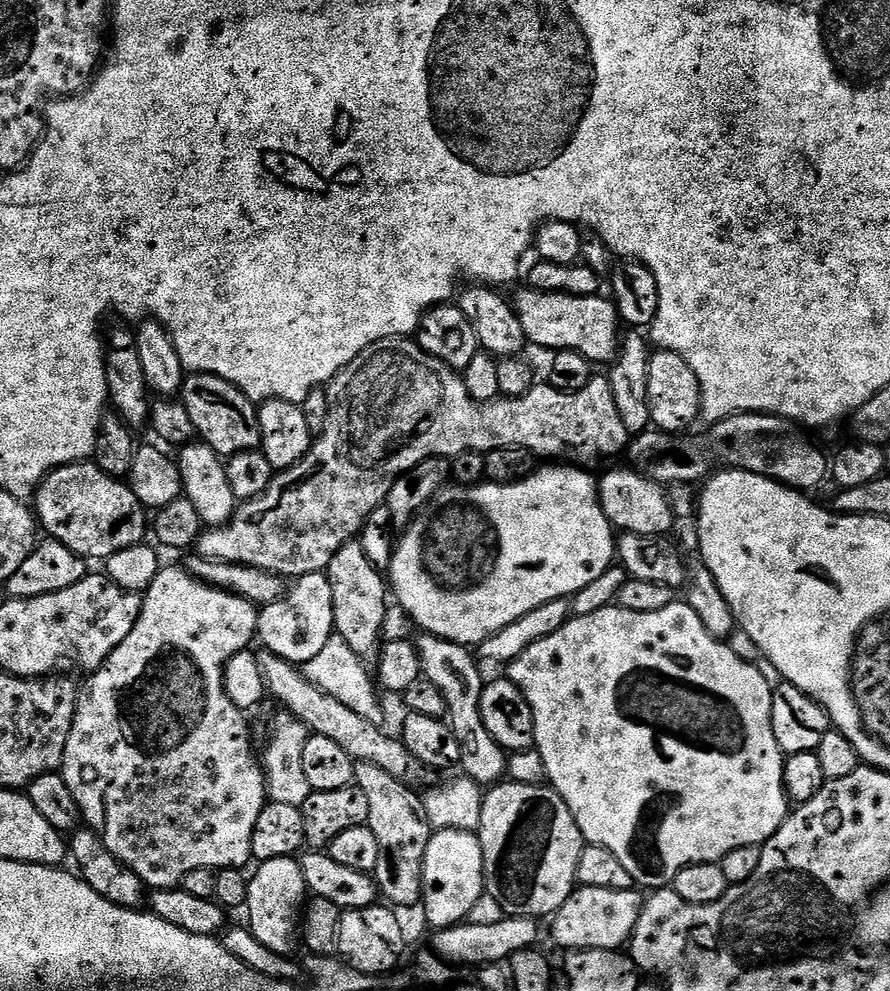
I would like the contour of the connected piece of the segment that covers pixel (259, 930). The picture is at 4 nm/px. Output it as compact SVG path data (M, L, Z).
M291 856L274 858L263 861L257 868L260 869L254 874L251 873L248 882L248 899L246 901L248 921L246 921L246 927L252 933L252 937L260 942L266 950L274 950L278 954L291 957L293 955L292 935L295 932L297 935L298 932L297 921L295 924L292 919L295 916L297 919L308 892L304 875L300 869L300 861Z

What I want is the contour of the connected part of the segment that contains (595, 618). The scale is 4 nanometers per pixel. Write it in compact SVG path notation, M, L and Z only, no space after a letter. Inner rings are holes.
M673 602L670 606L666 606L666 610L654 610L654 614L638 614L634 610L609 606L602 610L594 610L594 614L572 616L565 620L561 628L554 630L554 634L550 634L548 638L542 638L540 642L534 642L529 648L522 650L522 654L518 654L518 658L514 658L511 664L507 665L507 679L513 680L518 686L518 690L522 690L526 702L530 702L530 710L534 714L534 730L536 731L534 747L542 754L542 762L546 766L547 783L556 789L556 793L566 802L566 806L570 806L570 814L574 814L574 822L581 834L584 835L585 841L588 844L597 844L610 850L610 854L614 854L614 858L618 858L618 862L622 862L622 866L632 875L633 881L637 885L645 884L645 889L655 890L671 885L674 877L691 864L714 864L719 862L730 850L738 850L742 846L762 846L779 830L782 822L788 817L790 801L785 793L783 780L786 756L780 751L772 730L773 685L768 684L766 678L762 678L762 674L751 659L749 661L743 660L730 645L731 643L714 639L706 630L706 626L702 626L698 614L694 614L694 610L690 610L690 606L683 602Z

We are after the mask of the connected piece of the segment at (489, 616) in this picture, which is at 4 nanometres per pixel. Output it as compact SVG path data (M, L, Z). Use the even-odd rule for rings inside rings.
M552 466L556 468L544 468L541 467L539 470L532 473L531 476L527 476L525 480L518 480L515 484L494 484L491 482L481 482L478 484L469 484L467 486L458 484L455 482L449 483L447 486L439 488L438 491L433 494L432 499L428 501L427 504L421 508L420 513L417 516L413 516L411 524L407 525L403 529L404 537L397 539L395 541L394 547L392 549L392 566L390 569L390 588L394 593L394 600L401 604L402 607L408 611L408 616L413 620L414 623L420 627L419 631L421 633L437 636L443 640L449 640L455 644L462 644L465 646L478 646L486 638L490 638L494 634L498 634L498 630L502 630L506 626L510 626L510 622L518 622L518 618L522 618L522 614L530 614L530 610L538 610L538 606L542 606L546 602L552 602L554 600L562 600L565 598L570 598L578 590L582 590L582 586L590 586L590 582L594 582L594 578L598 578L600 575L604 574L606 570L613 567L614 561L617 559L616 554L616 542L617 537L614 535L614 529L612 523L606 518L606 514L602 510L600 505L600 494L598 491L598 480L594 475L591 476L591 471L585 470L580 466Z

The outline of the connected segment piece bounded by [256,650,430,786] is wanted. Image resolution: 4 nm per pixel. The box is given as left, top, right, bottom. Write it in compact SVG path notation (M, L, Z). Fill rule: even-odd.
M267 650L257 651L256 661L258 670L262 670L267 695L273 696L280 703L279 707L295 720L301 720L311 735L332 739L336 745L342 746L342 750L346 750L346 754L350 754L352 761L379 766L381 770L386 770L386 774L394 774L394 778L398 778L403 784L420 786L430 776L429 769L418 762L414 754L410 754L403 740L395 735L392 737L379 732L381 729L377 724L362 718L362 714L354 714L350 706L342 706L342 702L338 702L334 694L326 694L326 690L311 684L297 665Z

